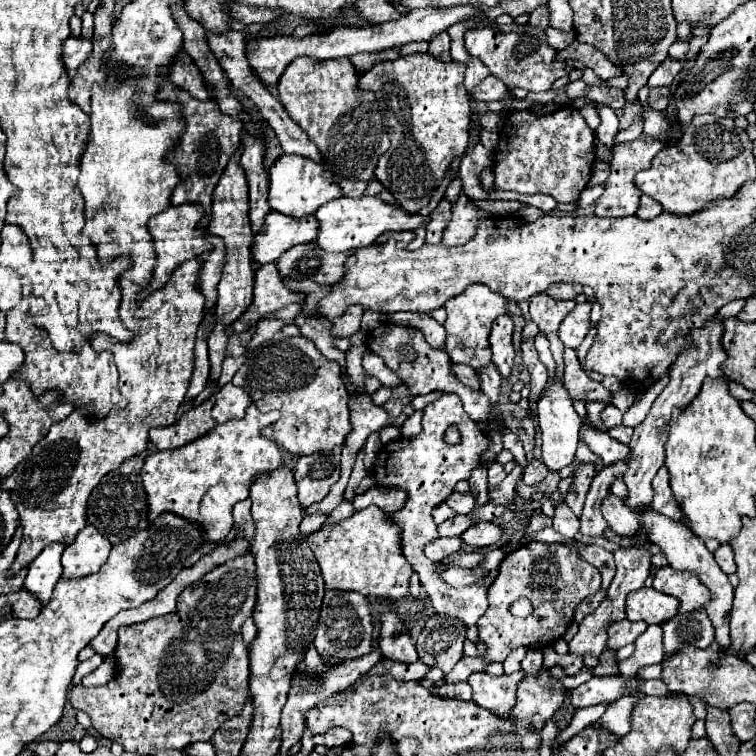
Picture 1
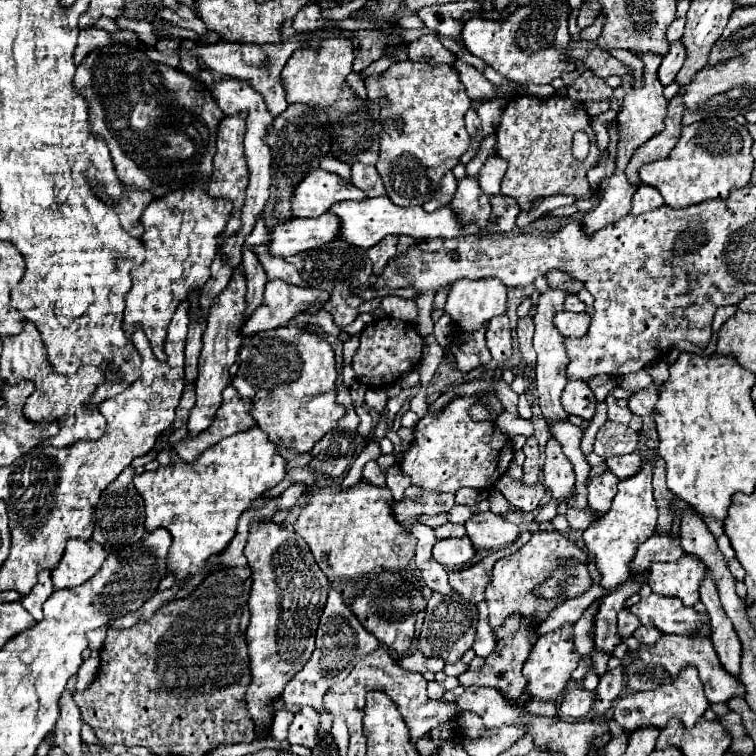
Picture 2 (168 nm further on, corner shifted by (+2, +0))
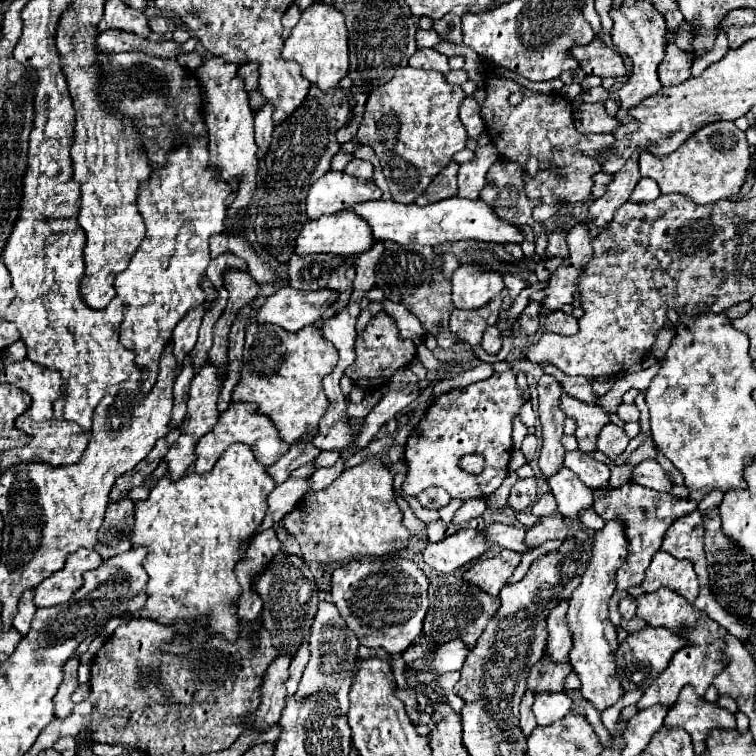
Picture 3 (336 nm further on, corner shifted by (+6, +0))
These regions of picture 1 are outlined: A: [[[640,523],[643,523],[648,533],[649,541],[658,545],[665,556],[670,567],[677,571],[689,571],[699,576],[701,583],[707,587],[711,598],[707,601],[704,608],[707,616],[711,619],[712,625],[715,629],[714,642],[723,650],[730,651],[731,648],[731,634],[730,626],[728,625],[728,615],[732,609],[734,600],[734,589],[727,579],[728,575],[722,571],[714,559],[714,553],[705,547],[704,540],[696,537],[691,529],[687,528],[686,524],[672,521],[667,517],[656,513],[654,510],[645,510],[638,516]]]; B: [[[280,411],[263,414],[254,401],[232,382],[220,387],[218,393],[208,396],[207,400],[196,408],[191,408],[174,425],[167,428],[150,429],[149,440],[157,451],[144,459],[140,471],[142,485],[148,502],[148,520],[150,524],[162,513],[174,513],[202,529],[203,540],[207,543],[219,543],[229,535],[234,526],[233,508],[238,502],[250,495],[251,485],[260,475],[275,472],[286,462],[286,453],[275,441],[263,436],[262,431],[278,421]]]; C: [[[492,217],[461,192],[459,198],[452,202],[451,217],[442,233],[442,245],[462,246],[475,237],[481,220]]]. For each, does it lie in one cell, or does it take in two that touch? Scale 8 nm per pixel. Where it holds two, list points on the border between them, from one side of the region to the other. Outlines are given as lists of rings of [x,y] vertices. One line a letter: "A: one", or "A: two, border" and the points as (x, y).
A: one
B: two, border (253, 404), (246, 409), (241, 418), (230, 418), (191, 442), (177, 448), (157, 450)
C: one

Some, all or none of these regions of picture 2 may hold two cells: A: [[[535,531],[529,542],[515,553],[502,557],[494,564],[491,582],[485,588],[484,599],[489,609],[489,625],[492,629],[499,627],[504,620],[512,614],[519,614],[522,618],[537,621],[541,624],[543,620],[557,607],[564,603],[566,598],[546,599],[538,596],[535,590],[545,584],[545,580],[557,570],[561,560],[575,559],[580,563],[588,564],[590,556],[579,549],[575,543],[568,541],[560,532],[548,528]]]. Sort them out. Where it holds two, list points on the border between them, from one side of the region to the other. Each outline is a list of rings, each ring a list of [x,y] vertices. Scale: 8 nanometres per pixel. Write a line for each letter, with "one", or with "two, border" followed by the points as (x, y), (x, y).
A: one

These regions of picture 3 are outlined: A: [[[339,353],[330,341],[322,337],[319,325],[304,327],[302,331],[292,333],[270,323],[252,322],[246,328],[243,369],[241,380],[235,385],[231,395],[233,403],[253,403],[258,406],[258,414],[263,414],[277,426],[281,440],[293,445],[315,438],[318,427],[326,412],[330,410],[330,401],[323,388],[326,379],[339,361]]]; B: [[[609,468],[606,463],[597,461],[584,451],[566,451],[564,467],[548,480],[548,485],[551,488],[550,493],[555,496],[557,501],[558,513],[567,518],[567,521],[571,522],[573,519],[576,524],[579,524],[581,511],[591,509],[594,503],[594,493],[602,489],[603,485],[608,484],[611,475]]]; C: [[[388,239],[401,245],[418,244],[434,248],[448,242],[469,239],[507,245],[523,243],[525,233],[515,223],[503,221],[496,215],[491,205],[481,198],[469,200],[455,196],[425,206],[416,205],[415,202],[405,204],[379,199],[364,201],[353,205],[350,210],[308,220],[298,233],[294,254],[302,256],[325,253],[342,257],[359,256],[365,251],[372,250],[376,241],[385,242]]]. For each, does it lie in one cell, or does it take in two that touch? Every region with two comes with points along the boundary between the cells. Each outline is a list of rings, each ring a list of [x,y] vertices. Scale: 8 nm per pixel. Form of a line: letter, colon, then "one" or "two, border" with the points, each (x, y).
A: one
B: two, border (564, 467), (569, 468), (596, 491)
C: two, border (349, 210), (352, 210), (369, 225), (372, 236), (376, 240)

